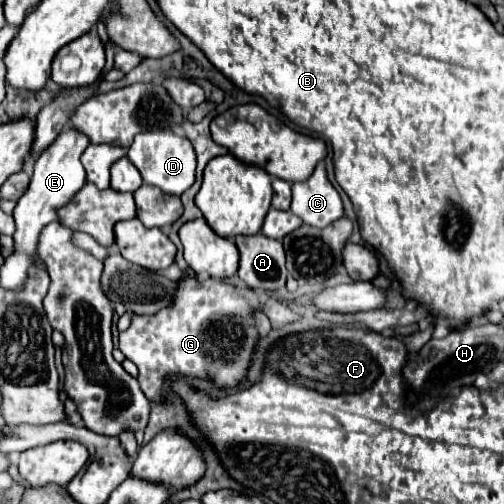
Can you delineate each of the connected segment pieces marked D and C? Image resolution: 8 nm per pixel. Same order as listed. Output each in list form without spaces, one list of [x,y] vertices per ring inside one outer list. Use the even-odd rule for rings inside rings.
[[[170,129],[136,135],[134,143],[130,145],[130,149],[126,153],[126,157],[136,165],[136,169],[140,171],[140,175],[144,179],[144,183],[160,187],[164,193],[182,195],[194,183],[194,175],[196,175],[194,147],[190,145],[190,141],[186,137],[178,137]]]
[[[322,161],[306,181],[292,185],[290,211],[312,227],[326,227],[344,215],[342,199],[328,181]]]

